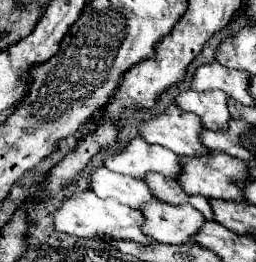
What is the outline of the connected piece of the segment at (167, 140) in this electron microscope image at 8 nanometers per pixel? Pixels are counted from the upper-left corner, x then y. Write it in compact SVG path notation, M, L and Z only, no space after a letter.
M171 104L165 112L139 122L137 130L149 144L165 146L181 158L207 154L207 148L201 146L199 140L199 134L203 130L201 120L175 104Z

